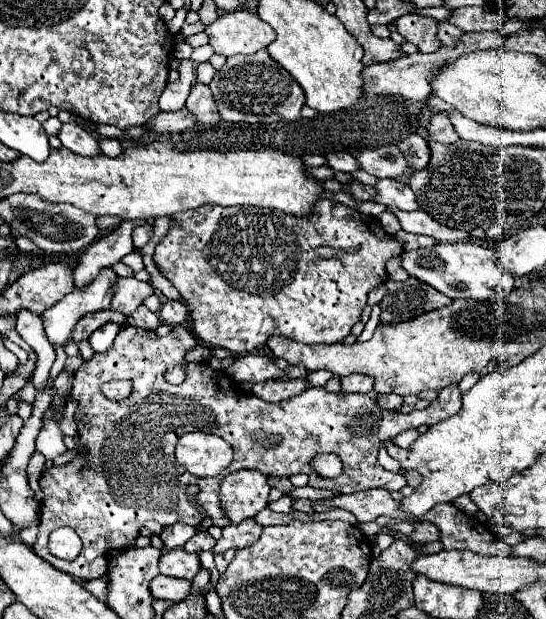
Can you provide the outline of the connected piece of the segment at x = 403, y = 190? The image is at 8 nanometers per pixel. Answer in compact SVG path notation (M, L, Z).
M378 179L376 189L378 189L378 199L376 201L386 205L386 207L398 207L402 211L416 211L418 209L416 195L412 193L412 189L408 187L406 181Z

